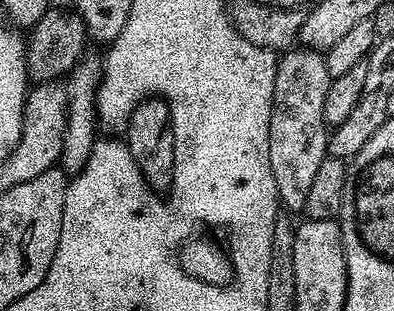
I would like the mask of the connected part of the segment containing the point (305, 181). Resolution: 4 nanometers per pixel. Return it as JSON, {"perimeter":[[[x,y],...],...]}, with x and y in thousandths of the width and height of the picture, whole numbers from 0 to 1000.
{"perimeter":[[[739,154],[703,190],[701,270],[685,363],[680,514],[701,579],[706,646],[736,675],[774,678],[782,614],[812,527],[832,502],[832,408],[822,386],[822,322],[840,244],[825,183],[805,161]]]}

